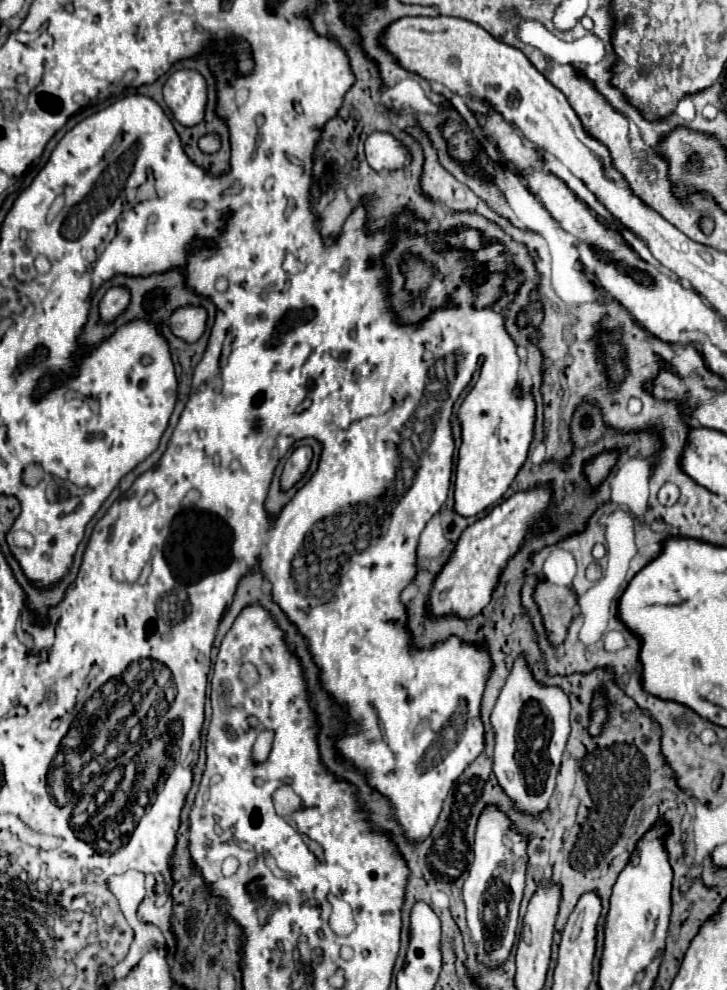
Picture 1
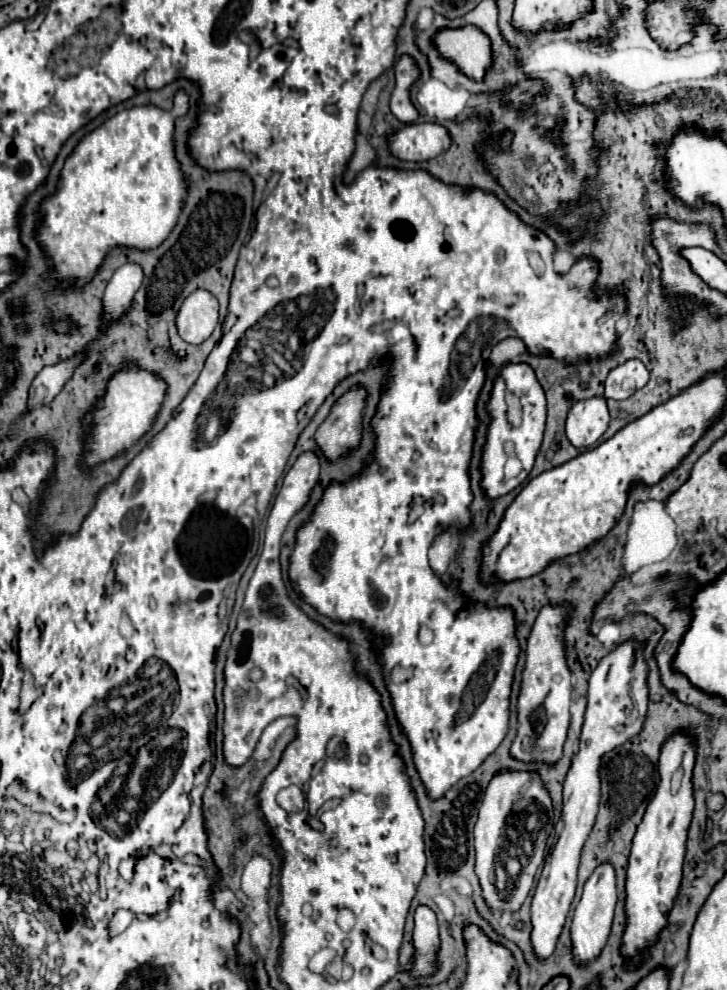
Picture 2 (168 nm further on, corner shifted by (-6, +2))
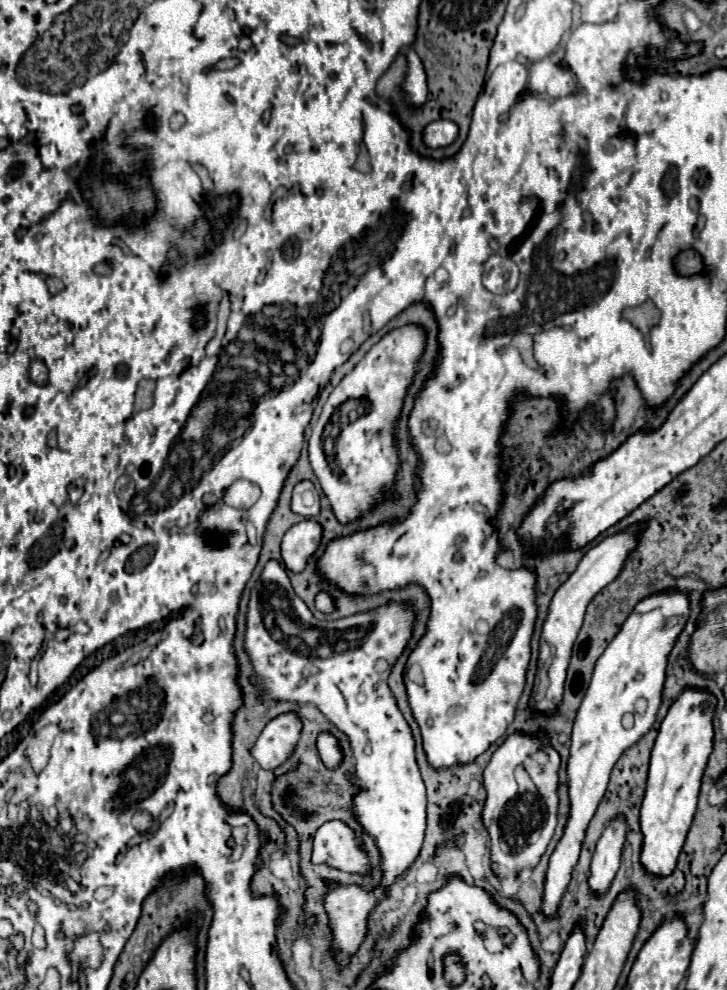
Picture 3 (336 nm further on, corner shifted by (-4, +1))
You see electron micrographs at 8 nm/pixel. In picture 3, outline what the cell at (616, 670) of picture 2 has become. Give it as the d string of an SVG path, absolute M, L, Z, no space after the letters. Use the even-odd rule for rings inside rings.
M676 589L656 591L644 597L634 607L630 617L622 625L620 633L610 641L606 651L596 661L592 683L578 709L574 729L572 729L572 747L570 747L570 759L568 759L570 819L560 843L556 845L550 857L550 865L546 873L542 909L548 917L556 915L558 911L560 899L570 883L570 873L580 855L584 831L604 797L614 763L628 747L632 747L642 735L646 735L656 721L656 713L662 703L668 655L674 643L678 641L688 621L688 615L690 615L688 593L682 593ZM626 713L634 715L632 729L624 729L620 723Z

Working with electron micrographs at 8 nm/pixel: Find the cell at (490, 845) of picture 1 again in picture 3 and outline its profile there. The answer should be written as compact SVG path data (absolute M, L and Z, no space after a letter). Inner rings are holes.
M540 729L540 733L534 735L524 735L522 731L514 731L510 733L504 743L494 751L490 763L484 769L484 787L488 791L486 797L486 805L482 811L482 819L484 825L490 831L490 839L492 839L492 863L494 863L494 871L504 879L510 871L522 871L526 867L534 867L542 853L546 851L552 835L554 835L554 827L556 827L556 813L558 813L558 769L560 769L560 755L554 751L552 759L546 765L538 765L536 761L532 761L532 751L546 739L546 731ZM522 763L536 787L536 793L520 793L518 783L514 779L514 767Z

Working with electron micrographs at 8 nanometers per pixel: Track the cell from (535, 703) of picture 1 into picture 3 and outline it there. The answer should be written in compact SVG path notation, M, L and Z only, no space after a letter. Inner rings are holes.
M632 523L626 529L602 539L598 545L588 549L586 555L580 559L576 571L556 591L556 595L550 603L550 609L548 609L548 617L546 617L546 623L544 623L544 629L542 629L542 637L540 637L540 659L538 659L534 695L532 695L532 701L530 701L530 707L534 711L554 713L556 705L562 701L566 669L568 669L568 663L570 663L572 645L574 645L576 635L582 627L584 611L586 611L588 603L592 601L592 597L600 589L604 589L608 583L612 583L612 579L616 579L620 575L624 563L628 561L628 555L632 551L636 551L640 535L644 533L644 527L646 527L646 523Z

